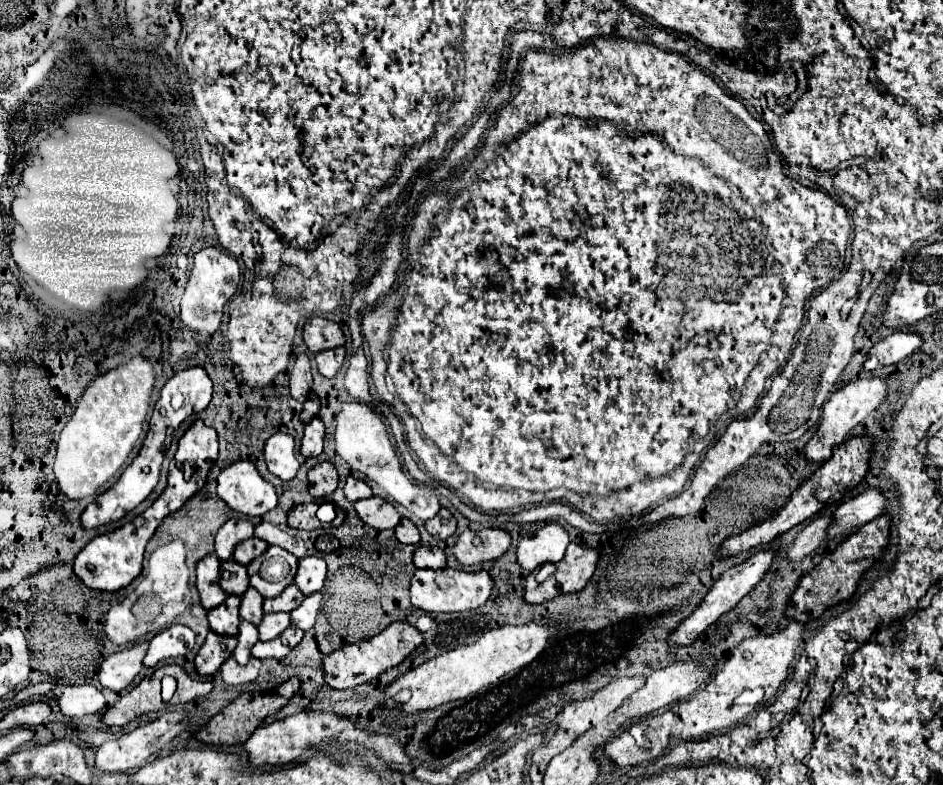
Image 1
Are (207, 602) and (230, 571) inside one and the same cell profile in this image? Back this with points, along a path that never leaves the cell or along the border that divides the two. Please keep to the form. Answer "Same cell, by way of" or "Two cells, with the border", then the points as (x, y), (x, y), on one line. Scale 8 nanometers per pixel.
Two cells, with the border (221, 562), (221, 566), (219, 569), (219, 585), (220, 588), (223, 589), (223, 591), (228, 596)

